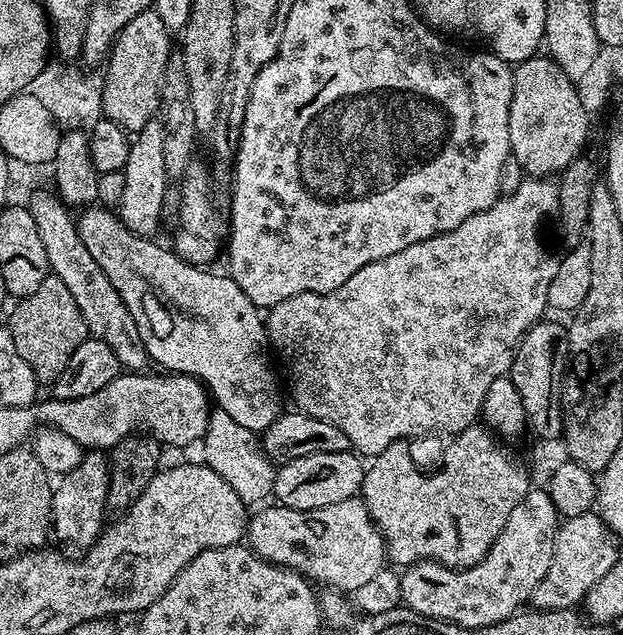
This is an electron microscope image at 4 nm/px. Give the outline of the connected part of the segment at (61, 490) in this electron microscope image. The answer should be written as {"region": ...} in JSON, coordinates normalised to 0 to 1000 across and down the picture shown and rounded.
{"region":[[[136,712],[132,729],[119,735],[119,742],[101,746],[93,762],[83,773],[83,830],[82,838],[96,852],[111,858],[116,868],[141,865],[154,847],[161,844],[161,835],[170,825],[170,800],[173,797],[173,746],[177,726],[165,712]]]}

